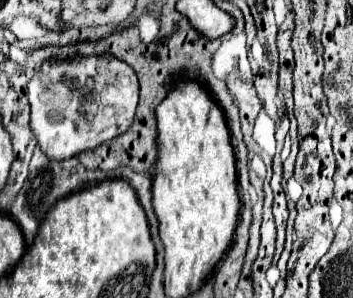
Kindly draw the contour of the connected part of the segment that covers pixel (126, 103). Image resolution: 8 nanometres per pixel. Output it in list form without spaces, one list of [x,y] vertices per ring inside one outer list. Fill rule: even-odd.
[[[94,55],[88,59],[72,61],[48,61],[28,83],[28,99],[32,107],[30,129],[38,139],[38,145],[50,159],[68,159],[76,153],[96,149],[98,145],[122,135],[134,121],[138,105],[138,79],[132,67],[114,55]]]

